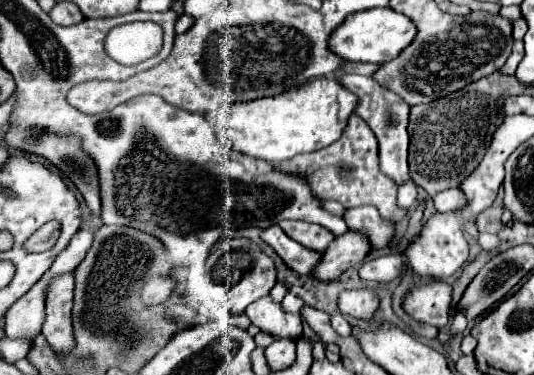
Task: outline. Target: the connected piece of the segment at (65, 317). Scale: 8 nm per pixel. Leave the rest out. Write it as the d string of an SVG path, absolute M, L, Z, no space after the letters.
M73 273L57 275L45 293L45 323L43 335L57 349L57 353L69 353L75 347L71 329L73 309Z

